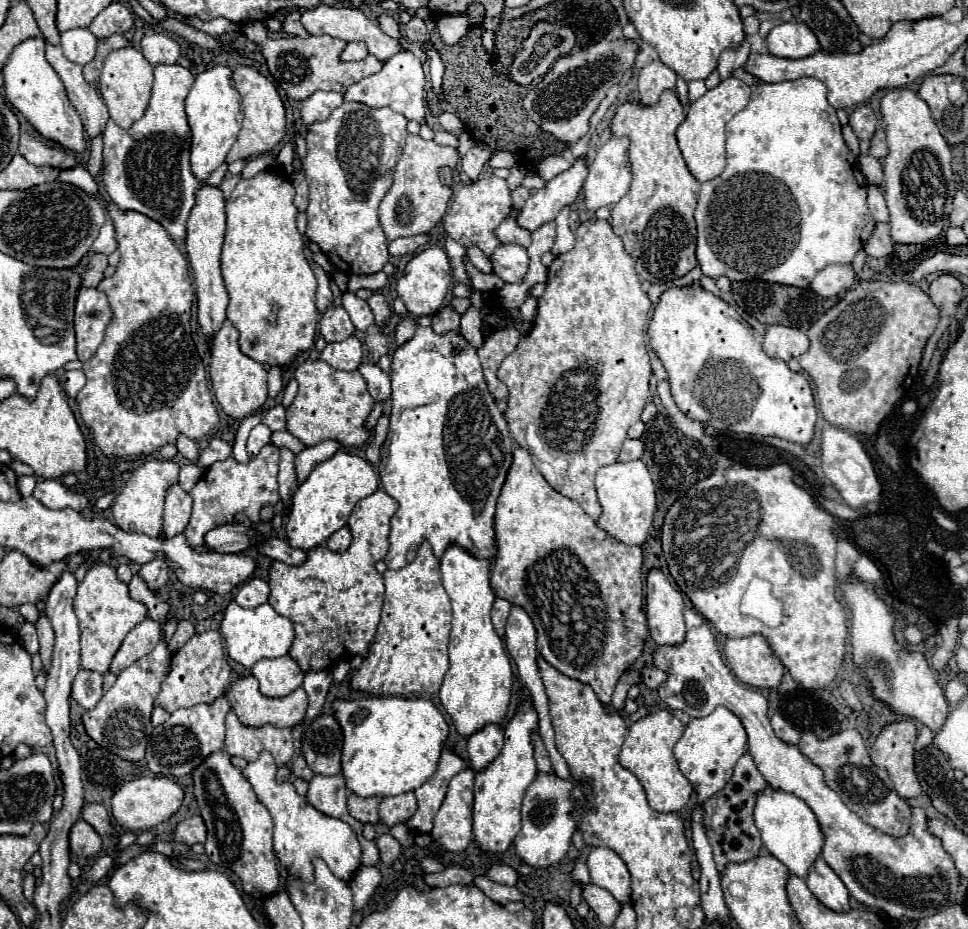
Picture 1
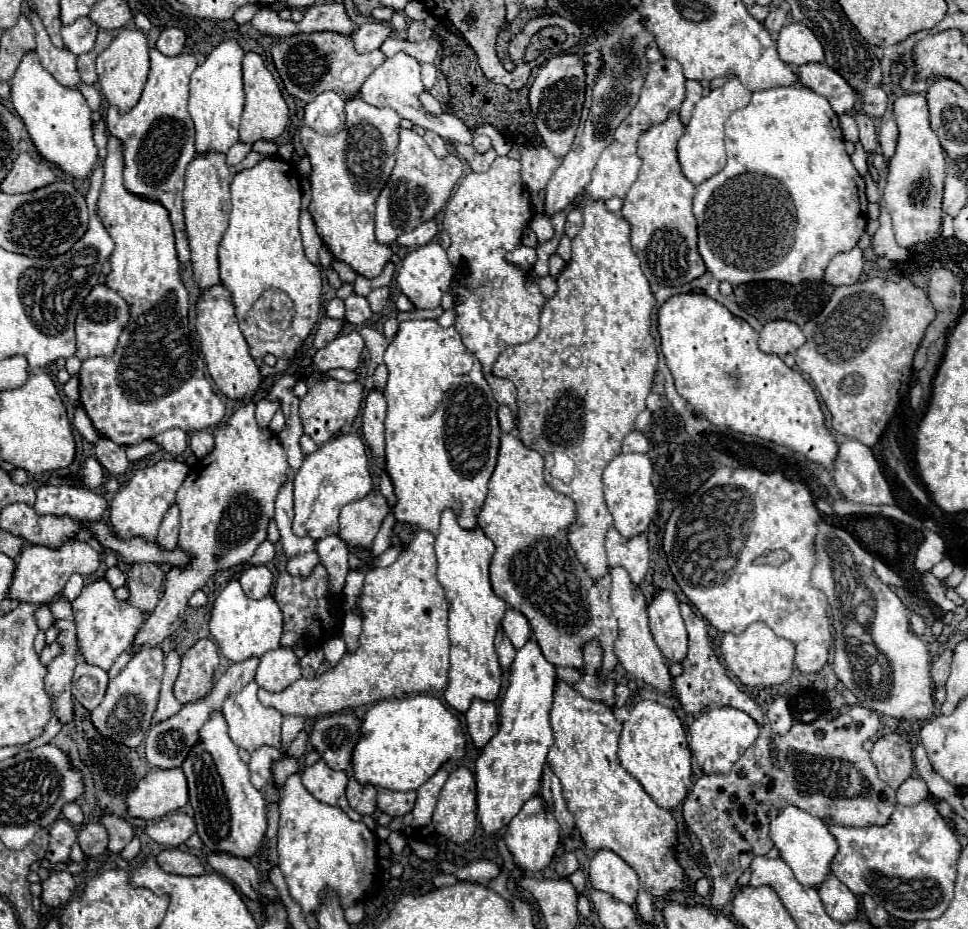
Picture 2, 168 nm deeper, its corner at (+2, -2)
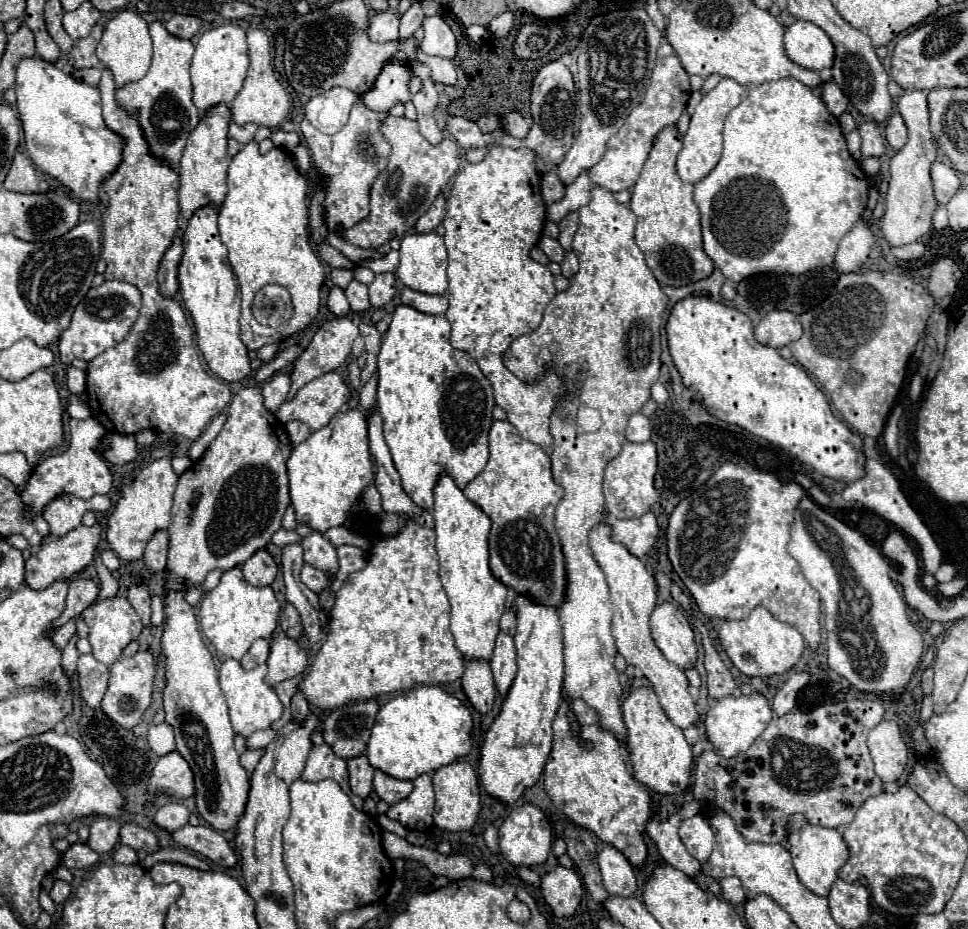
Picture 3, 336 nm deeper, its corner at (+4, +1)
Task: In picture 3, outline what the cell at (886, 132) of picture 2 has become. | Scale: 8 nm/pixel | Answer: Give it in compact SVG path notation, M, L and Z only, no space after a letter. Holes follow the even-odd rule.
M894 112L886 122L886 140L894 150L900 150L908 140L908 128L898 112Z

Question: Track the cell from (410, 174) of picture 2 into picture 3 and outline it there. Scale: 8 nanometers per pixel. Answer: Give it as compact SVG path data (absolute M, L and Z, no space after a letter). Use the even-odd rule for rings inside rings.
M386 116L380 122L380 132L390 142L392 152L388 166L372 184L370 214L352 228L340 230L340 236L346 242L360 248L378 248L394 236L402 238L408 230L414 228L416 220L432 206L436 196L460 168L460 146L456 144L456 140L444 138L438 146L434 146L426 138L422 138L416 120Z

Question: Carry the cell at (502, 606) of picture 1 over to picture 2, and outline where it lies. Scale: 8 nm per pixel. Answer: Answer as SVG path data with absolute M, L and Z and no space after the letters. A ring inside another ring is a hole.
M498 627L498 633L496 633L496 653L498 653L502 669L508 669L512 665L512 661L514 661L516 651L514 651L510 639L506 639L506 633L502 631L502 627Z

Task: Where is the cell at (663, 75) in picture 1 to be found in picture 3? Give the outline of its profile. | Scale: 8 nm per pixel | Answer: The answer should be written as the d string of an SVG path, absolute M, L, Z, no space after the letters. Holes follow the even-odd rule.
M678 56L658 58L656 68L650 78L650 86L646 90L644 100L630 112L622 128L608 140L608 150L604 158L590 168L590 180L602 188L608 188L612 192L620 192L626 188L632 188L640 176L640 170L648 158L648 152L652 150L652 142L660 130L666 126L676 126L680 114L686 108L686 102L690 98L690 80L688 72L682 68Z

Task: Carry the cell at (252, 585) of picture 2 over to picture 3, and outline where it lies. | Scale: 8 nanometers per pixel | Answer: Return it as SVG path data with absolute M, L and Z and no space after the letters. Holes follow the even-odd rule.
M258 550L242 564L242 572L252 586L270 586L278 574L278 564L268 550Z

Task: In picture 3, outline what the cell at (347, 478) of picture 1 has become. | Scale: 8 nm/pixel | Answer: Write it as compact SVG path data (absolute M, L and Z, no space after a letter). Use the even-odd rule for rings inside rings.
M360 408L336 412L320 430L300 442L288 458L290 498L298 524L308 524L316 532L342 526L354 502L374 480L372 456L368 450L368 420Z

